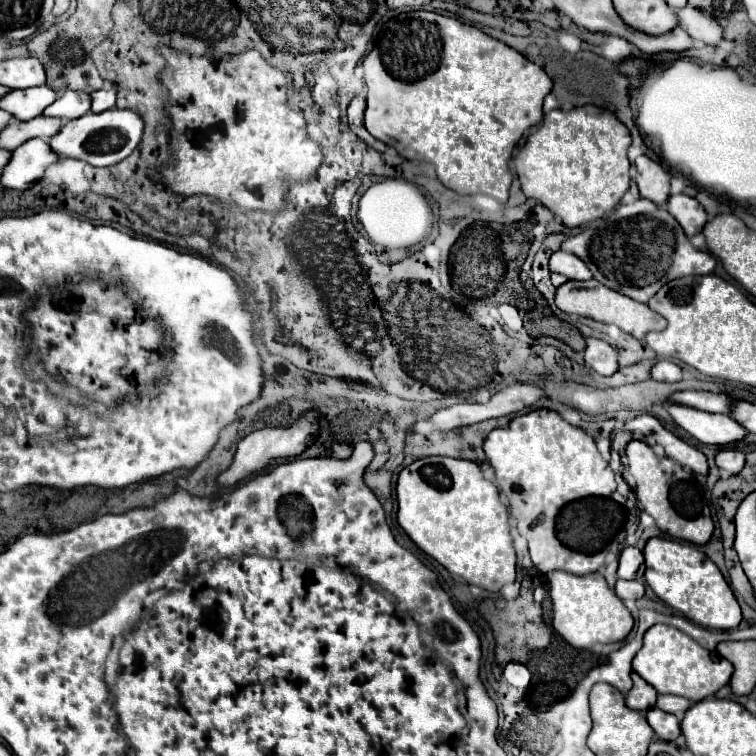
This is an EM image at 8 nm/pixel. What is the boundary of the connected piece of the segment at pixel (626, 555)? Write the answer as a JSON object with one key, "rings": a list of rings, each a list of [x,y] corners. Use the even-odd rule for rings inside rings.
{"rings":[[[624,548],[620,553],[620,566],[617,578],[622,580],[638,580],[644,574],[644,556],[638,548]]]}

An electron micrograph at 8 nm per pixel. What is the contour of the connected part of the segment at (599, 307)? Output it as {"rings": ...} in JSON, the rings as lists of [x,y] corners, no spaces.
{"rings":[[[590,280],[590,282],[566,282],[556,290],[556,306],[566,312],[566,314],[578,314],[578,316],[586,316],[604,324],[616,324],[620,326],[620,330],[632,334],[634,338],[642,340],[648,332],[652,330],[664,330],[666,328],[666,320],[656,314],[654,310],[650,310],[646,304],[636,302],[616,290],[608,290],[606,286],[600,286],[598,282]]]}

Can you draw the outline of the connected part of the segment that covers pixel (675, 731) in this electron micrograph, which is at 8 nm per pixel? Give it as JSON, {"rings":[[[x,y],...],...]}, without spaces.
{"rings":[[[650,708],[646,720],[662,740],[672,742],[680,736],[680,722],[674,714],[664,714],[660,708]]]}

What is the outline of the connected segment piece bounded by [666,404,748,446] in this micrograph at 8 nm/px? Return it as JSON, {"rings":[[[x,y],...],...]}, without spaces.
{"rings":[[[666,404],[666,410],[678,426],[688,430],[696,440],[704,444],[726,446],[742,440],[748,430],[728,414],[704,414],[686,406]]]}

